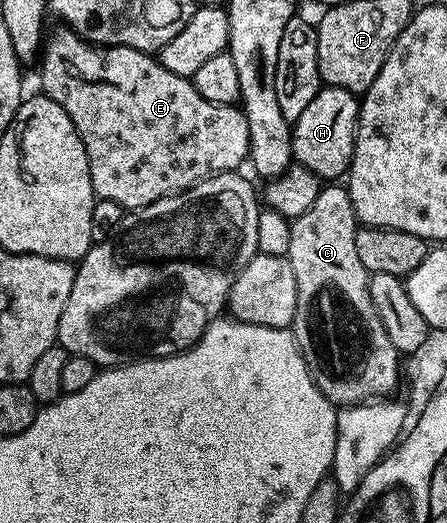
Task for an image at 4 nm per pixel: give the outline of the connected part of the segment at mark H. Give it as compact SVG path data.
M321 87L319 94L302 110L302 115L292 125L292 158L306 166L324 182L336 182L352 165L356 123L360 117L360 100L357 93L341 88Z

